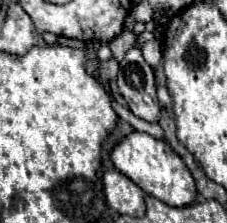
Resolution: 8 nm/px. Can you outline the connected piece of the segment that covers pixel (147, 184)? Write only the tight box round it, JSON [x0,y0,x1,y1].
[110,131,198,207]

